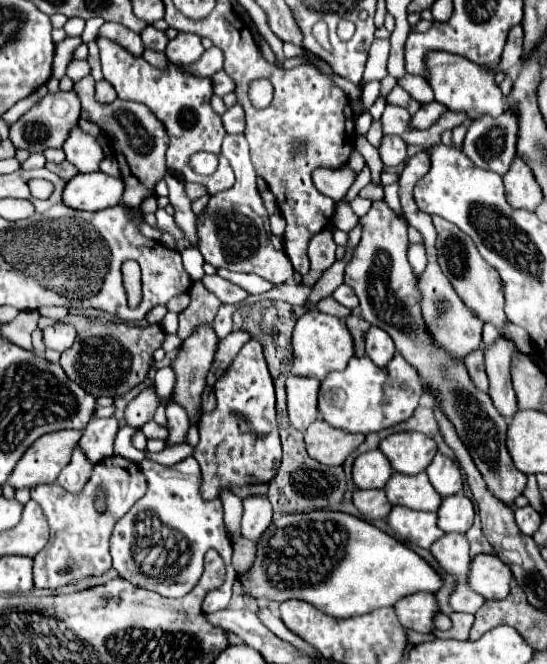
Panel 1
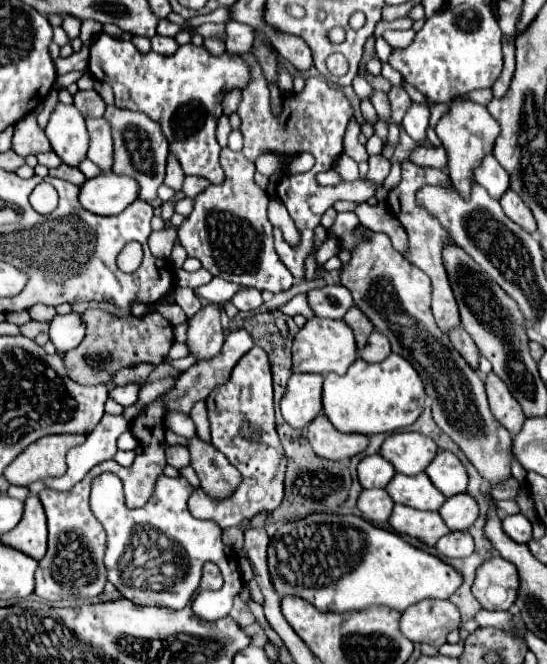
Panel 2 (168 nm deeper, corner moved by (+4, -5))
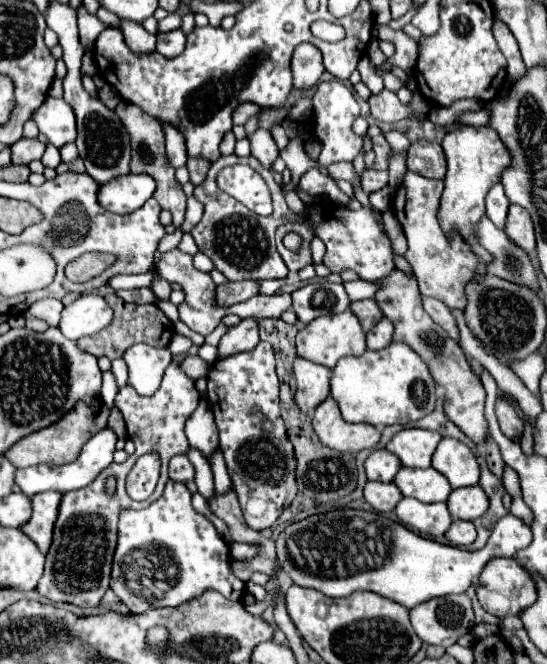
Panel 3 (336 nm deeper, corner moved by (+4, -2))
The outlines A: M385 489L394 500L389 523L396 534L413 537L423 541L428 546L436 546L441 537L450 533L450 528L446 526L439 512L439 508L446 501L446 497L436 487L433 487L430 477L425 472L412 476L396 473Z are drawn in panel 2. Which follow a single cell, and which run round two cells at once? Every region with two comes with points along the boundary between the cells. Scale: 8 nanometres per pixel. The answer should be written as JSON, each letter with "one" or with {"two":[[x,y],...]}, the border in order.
{"A":{"two":[[394,504],[400,503],[414,508],[438,511]]}}

